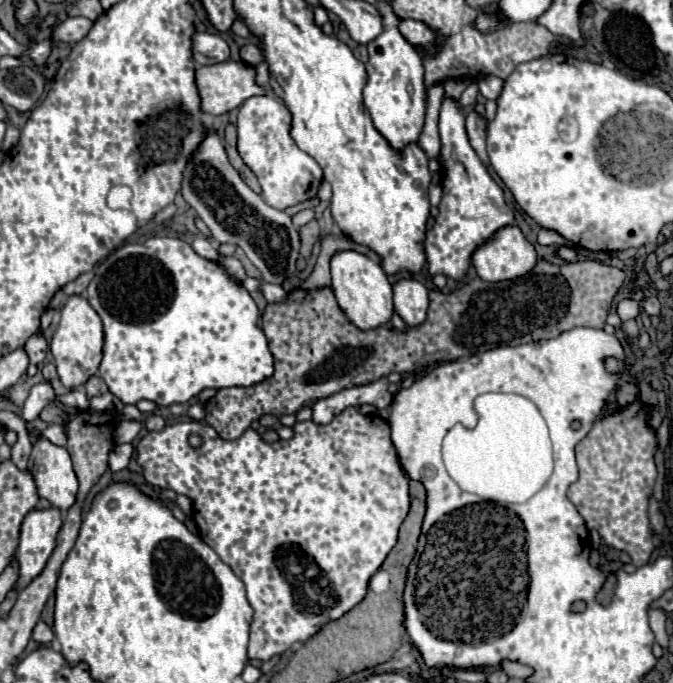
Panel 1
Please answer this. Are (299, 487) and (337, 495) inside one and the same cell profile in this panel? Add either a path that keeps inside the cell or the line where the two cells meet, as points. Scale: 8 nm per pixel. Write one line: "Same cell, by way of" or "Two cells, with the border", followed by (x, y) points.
Same cell, by way of (317, 491)

